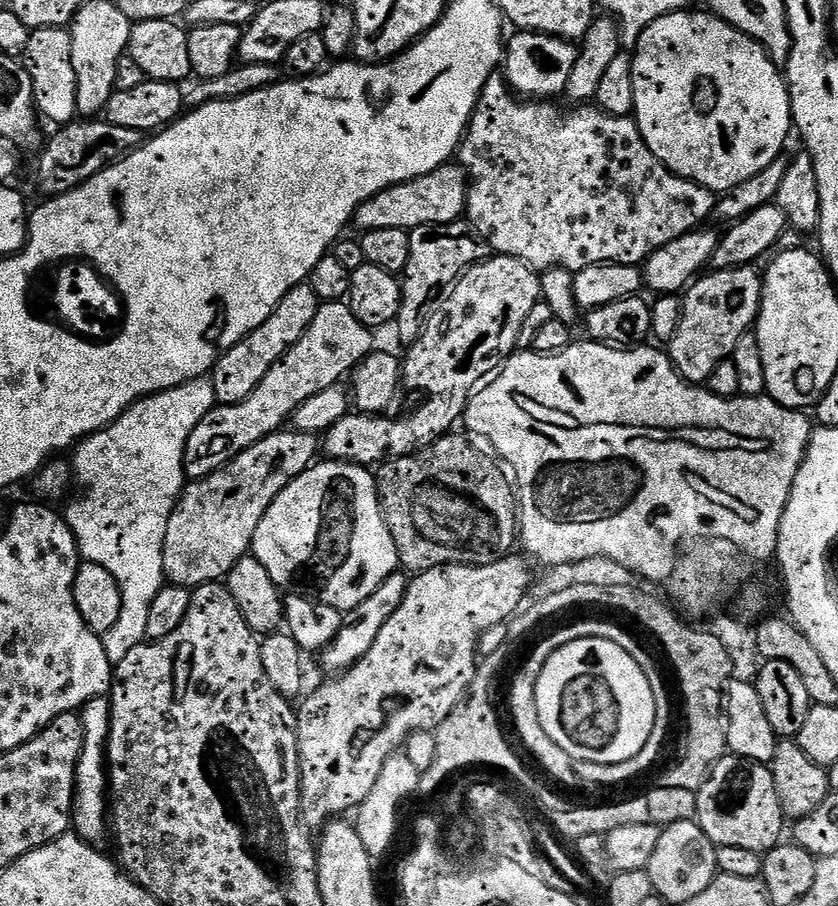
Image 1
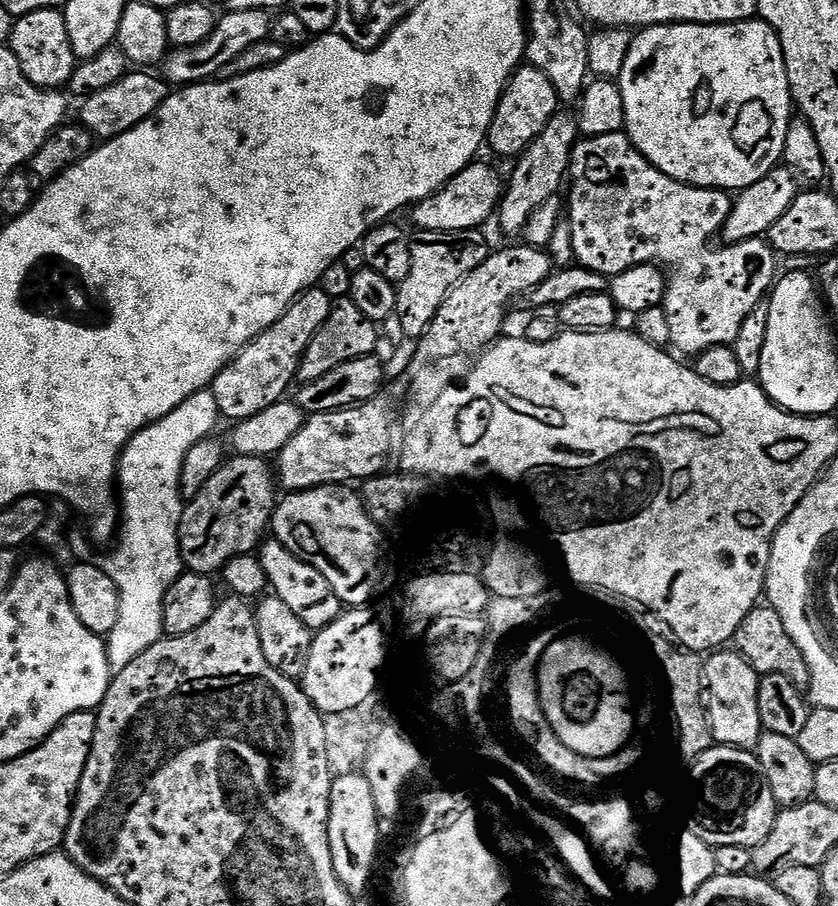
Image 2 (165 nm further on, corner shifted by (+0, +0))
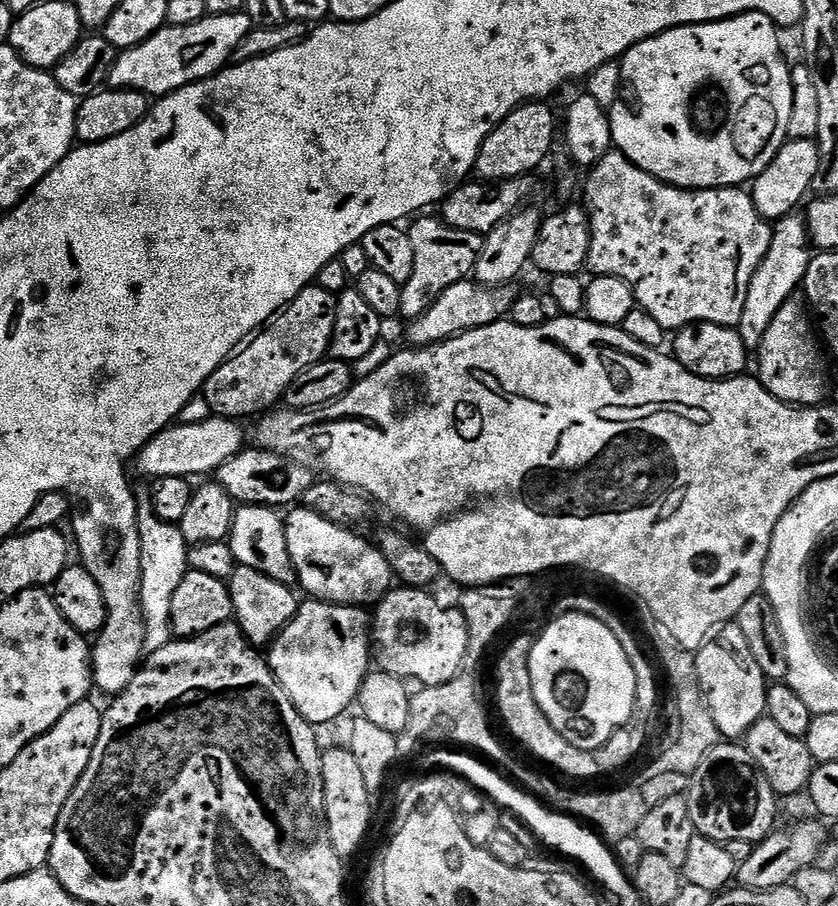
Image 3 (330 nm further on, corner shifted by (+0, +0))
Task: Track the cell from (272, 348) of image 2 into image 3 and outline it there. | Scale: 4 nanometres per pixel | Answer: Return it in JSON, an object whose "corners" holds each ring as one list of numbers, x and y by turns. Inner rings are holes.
{"corners":[[304,288,267,327,257,331,243,347,224,360,202,389,212,416,244,422,247,416,259,417,275,409,275,404,285,399,290,382,329,355,337,299,337,293,325,288]]}

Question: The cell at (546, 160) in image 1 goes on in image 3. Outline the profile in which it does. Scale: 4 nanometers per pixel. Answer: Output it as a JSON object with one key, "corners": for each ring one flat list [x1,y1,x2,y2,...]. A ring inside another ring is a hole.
{"corners":[[618,150,610,151,602,162,598,162,587,173,588,185,583,185,582,196,586,201,590,226,592,227,592,237,590,238,590,250,588,251,587,271,592,276,613,276,622,278,632,287,632,293,636,295,636,303,639,307,650,314,650,318,655,318,665,330,679,330,687,328,690,324,721,324,727,328,736,328,742,318,742,310,746,310,746,294,750,290,750,282,758,270,758,266,766,258,770,250,772,241,773,225,758,214,758,210,752,201,751,191,743,187,735,188,697,188,689,190,686,188,676,188,672,184,666,184,663,180,654,178,646,170,634,166]]}

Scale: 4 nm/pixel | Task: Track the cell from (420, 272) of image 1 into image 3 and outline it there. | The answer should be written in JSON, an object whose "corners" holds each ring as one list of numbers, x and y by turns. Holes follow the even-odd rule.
{"corners":[[432,214,421,215,410,224,410,242,414,242,414,274,410,274,410,282,402,286,400,307,400,316,408,322,426,314,447,288,469,279,475,273,476,259,484,248,485,237,481,233,463,232,444,223,443,219,436,217,435,220,428,215]]}

